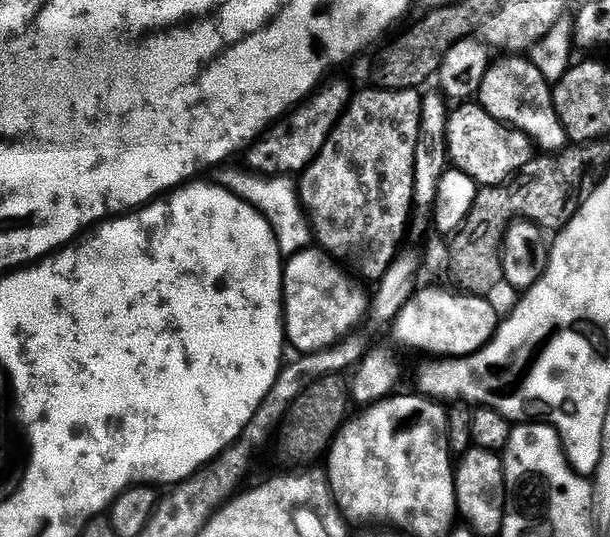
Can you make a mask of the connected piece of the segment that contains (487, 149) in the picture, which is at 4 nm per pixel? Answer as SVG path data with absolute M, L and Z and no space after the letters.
M459 104L447 118L447 150L451 153L450 165L465 172L465 162L475 158L475 166L467 166L465 176L469 176L476 187L499 186L515 170L515 154L511 151L511 142L507 139L508 131L489 116L478 104Z

